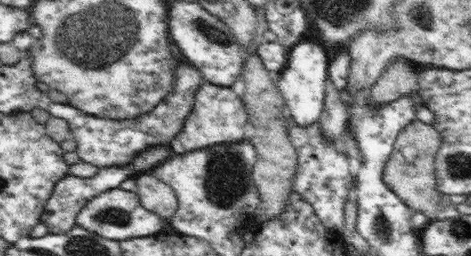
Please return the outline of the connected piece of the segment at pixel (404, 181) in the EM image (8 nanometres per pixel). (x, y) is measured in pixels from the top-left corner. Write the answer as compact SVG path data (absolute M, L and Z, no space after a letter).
M416 119L398 133L393 145L392 155L388 157L388 161L386 161L384 169L382 169L382 180L384 180L386 186L408 205L408 207L425 213L431 220L436 219L438 213L440 213L440 209L445 206L440 204L441 193L436 190L435 178L434 157L436 151L440 149L440 145L442 145L442 136L440 136L440 133L430 124L422 123L422 121Z

